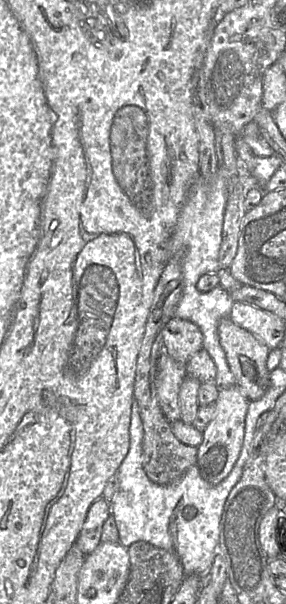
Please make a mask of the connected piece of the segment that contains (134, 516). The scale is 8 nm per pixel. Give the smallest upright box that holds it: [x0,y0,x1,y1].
[110,399,251,581]

